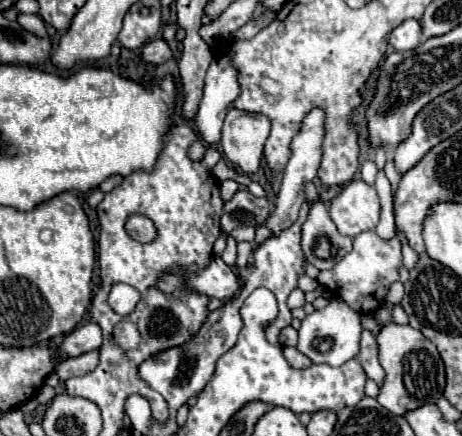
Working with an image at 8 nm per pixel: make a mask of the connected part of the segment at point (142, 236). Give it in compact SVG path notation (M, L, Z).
M133 215L129 217L127 221L127 233L141 241L141 243L147 243L151 239L155 239L155 225L147 219L147 217L141 217L141 215Z

